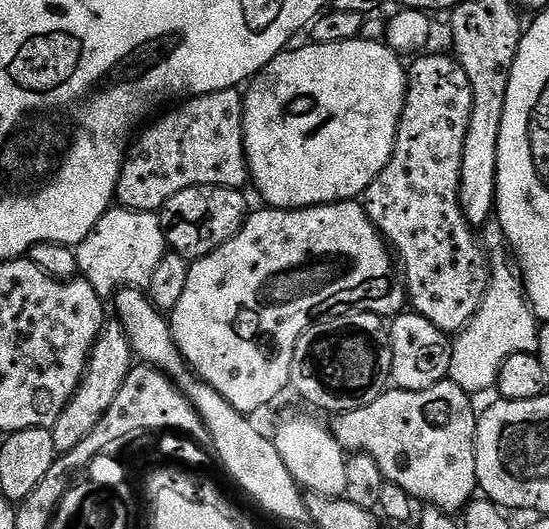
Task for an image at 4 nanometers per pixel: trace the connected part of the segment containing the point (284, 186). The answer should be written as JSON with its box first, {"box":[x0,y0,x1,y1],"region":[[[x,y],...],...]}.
{"box":[242,37,408,210],"region":[[[356,37],[340,44],[305,45],[299,50],[287,48],[281,54],[277,54],[255,78],[250,79],[245,87],[242,100],[244,148],[246,149],[246,167],[250,169],[250,182],[258,189],[259,196],[266,201],[263,203],[275,210],[303,210],[305,206],[327,206],[330,202],[349,202],[361,199],[372,184],[372,180],[376,180],[376,176],[380,176],[380,172],[384,172],[384,168],[392,156],[400,116],[404,112],[408,70],[403,59],[395,54],[385,41],[369,42]]]}

